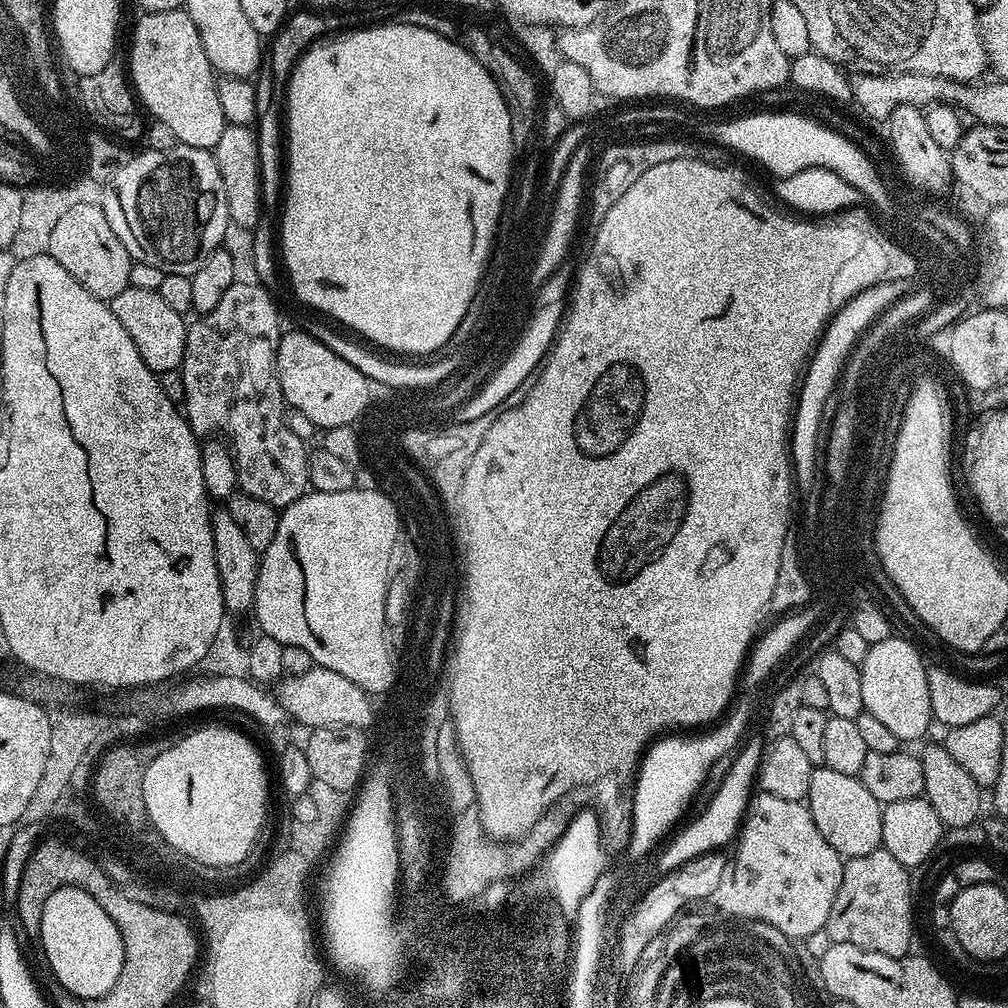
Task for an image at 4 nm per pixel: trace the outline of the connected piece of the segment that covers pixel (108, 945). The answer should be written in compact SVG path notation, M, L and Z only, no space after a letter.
M59 888L46 898L46 906L40 915L40 944L44 947L43 959L49 966L60 988L64 987L72 996L81 996L84 1002L105 996L118 982L124 965L124 939L118 934L116 921L105 905L95 900L85 888Z

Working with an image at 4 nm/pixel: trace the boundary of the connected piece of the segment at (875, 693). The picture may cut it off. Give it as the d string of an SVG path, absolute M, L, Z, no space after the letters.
M894 634L877 644L868 645L866 662L859 664L862 674L862 702L864 711L874 714L902 742L923 741L928 727L933 727L930 710L928 668L920 652L900 634Z

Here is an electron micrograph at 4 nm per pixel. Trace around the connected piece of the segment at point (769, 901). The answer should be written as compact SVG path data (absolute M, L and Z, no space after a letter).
M765 792L753 795L747 804L735 846L736 860L734 856L729 874L710 897L711 904L730 916L738 917L738 920L760 921L774 926L789 938L809 936L827 925L830 906L834 906L834 894L838 894L842 882L844 860L834 846L822 838L822 830L814 826L807 803Z

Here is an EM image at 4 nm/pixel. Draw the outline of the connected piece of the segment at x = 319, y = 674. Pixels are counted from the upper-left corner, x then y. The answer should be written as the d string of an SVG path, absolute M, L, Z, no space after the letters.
M313 666L306 674L285 675L279 681L274 695L293 721L305 724L305 729L313 728L358 728L367 729L372 720L372 704L369 693L363 692L350 678L342 678L329 668Z

